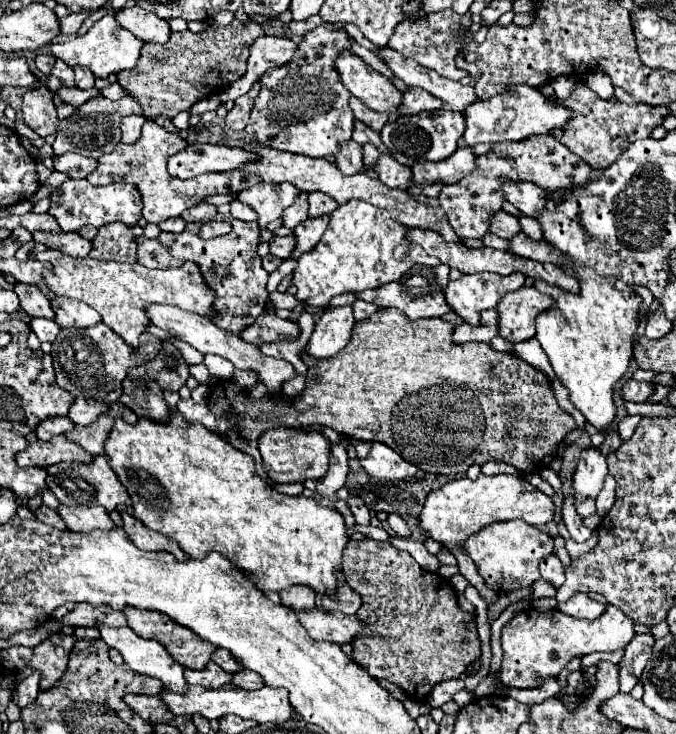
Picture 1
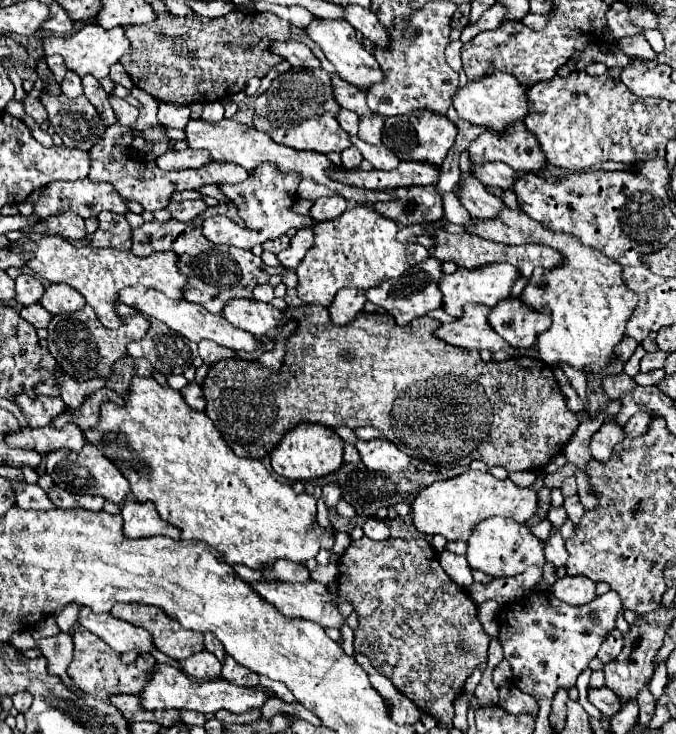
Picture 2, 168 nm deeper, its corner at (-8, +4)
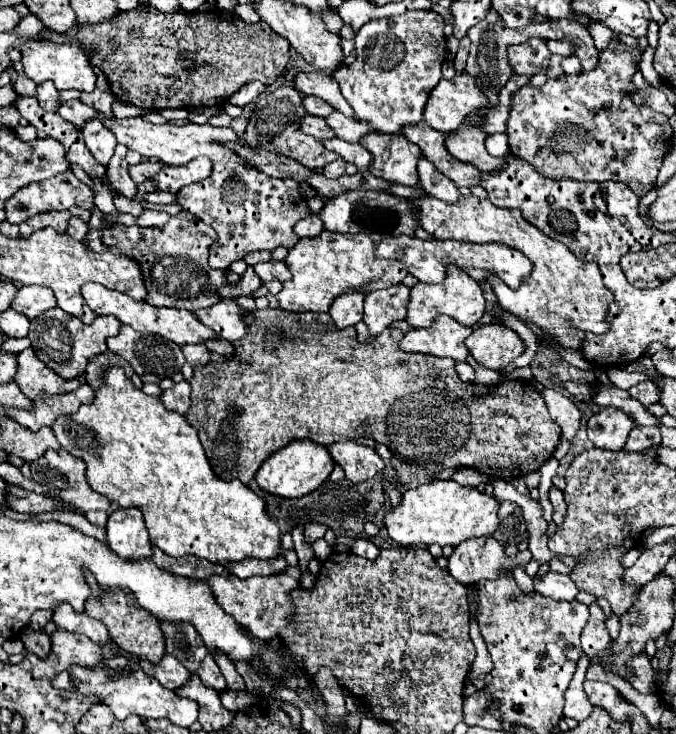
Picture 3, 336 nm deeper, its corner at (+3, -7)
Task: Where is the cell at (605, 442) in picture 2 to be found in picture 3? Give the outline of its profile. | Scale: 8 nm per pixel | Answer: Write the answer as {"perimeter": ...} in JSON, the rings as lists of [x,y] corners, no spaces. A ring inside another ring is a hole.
{"perimeter":[[[602,408],[588,420],[588,438],[596,448],[622,450],[628,432],[634,428],[632,420],[614,408]]]}

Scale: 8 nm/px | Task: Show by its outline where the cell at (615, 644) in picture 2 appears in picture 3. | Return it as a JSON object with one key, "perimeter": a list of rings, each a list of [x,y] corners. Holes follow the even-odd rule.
{"perimeter":[[[592,604],[590,606],[590,620],[588,620],[586,628],[582,630],[582,650],[588,658],[602,654],[608,648],[608,644],[612,642],[604,622],[606,622],[606,618],[604,618],[600,606]]]}

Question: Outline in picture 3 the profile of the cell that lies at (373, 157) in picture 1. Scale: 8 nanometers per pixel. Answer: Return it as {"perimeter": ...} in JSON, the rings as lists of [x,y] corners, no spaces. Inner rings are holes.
{"perimeter":[[[332,112],[326,118],[326,122],[328,122],[330,128],[334,128],[334,132],[336,132],[338,138],[354,142],[354,144],[358,144],[372,130],[372,128],[368,128],[368,124],[358,122],[356,118],[348,118],[342,112]]]}

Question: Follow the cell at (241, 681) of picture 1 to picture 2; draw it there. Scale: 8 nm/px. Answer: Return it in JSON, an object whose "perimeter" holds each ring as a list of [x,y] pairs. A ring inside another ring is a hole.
{"perimeter":[[[225,657],[223,667],[221,667],[221,677],[239,687],[253,687],[259,683],[257,673],[251,673],[247,667],[239,665],[233,657]]]}

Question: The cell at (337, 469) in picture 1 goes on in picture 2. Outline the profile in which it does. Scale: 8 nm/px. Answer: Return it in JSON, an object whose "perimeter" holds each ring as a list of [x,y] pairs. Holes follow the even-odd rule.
{"perimeter":[[[329,483],[327,487],[323,487],[323,499],[325,499],[327,509],[335,507],[339,503],[339,499],[341,499],[341,489],[335,483]]]}

